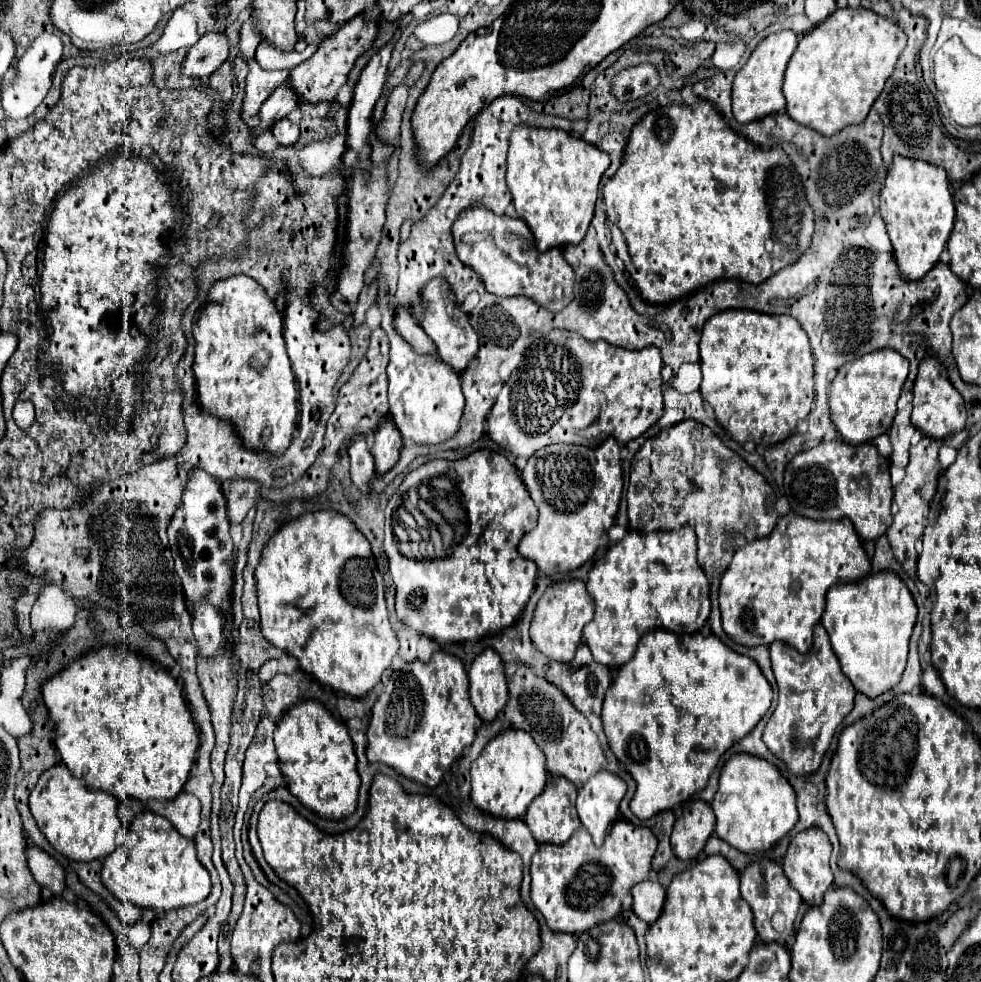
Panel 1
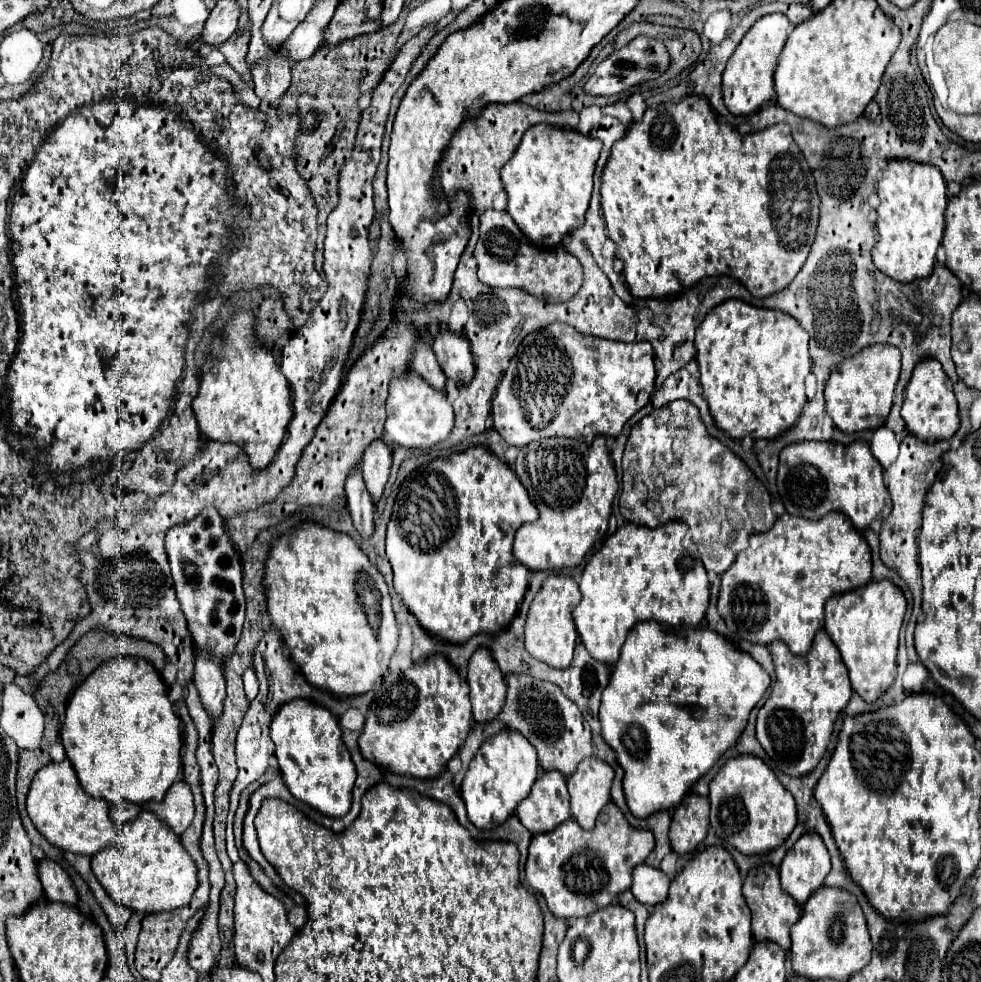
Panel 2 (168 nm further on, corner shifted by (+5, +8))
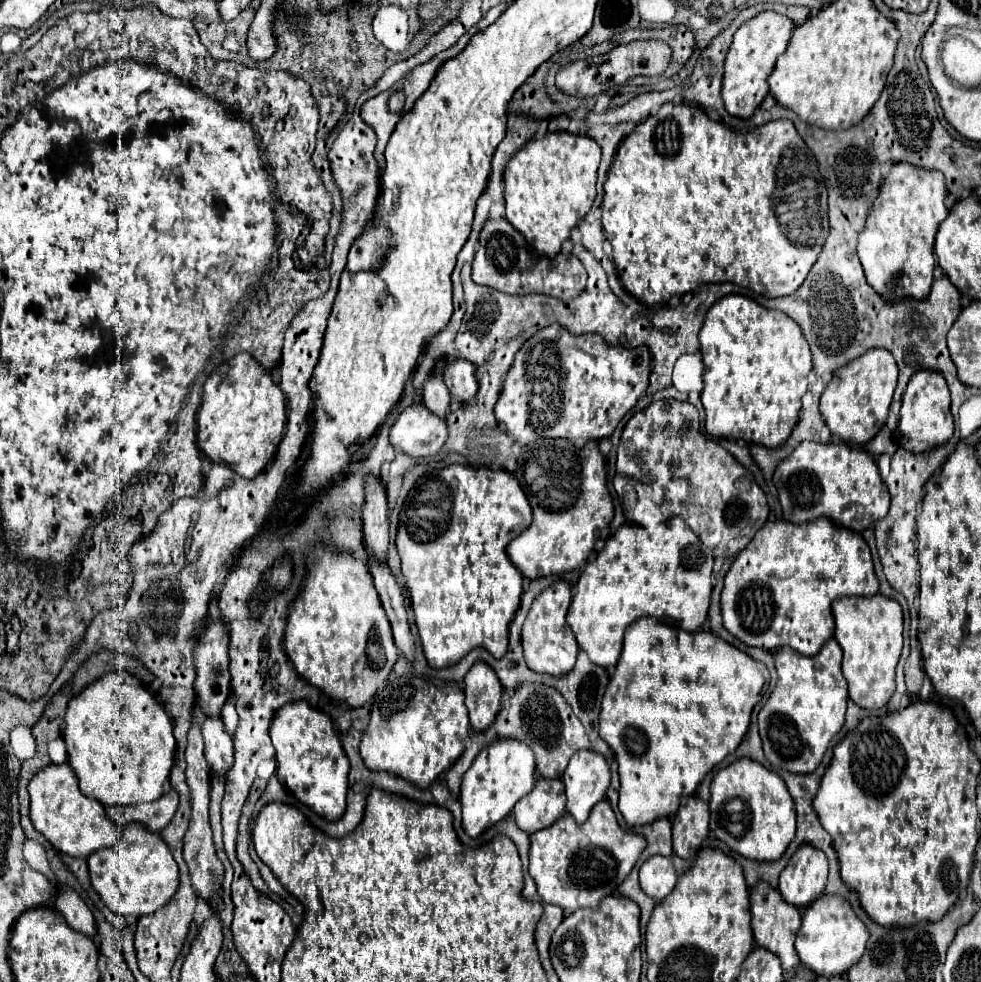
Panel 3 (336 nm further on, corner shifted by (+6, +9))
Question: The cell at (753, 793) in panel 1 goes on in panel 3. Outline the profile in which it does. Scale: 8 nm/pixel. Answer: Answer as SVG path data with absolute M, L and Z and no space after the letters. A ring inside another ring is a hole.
M737 759L713 777L709 807L715 837L747 859L779 859L795 835L795 807L783 779L753 759Z

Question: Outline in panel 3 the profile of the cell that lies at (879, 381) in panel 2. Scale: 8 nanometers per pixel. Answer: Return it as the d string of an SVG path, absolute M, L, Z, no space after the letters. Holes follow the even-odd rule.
M871 349L867 355L853 359L847 367L839 367L821 395L821 415L831 429L845 443L867 443L885 425L891 397L897 385L897 363L887 349Z

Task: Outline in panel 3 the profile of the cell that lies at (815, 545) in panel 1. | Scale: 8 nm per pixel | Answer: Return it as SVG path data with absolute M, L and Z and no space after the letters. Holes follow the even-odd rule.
M785 519L767 521L743 549L731 569L725 575L721 591L721 613L723 625L745 645L761 649L779 649L783 645L793 647L803 655L817 655L819 649L833 637L833 615L831 603L841 597L875 595L879 589L871 551L861 533L847 531L831 523L831 519L813 519L811 523L787 523Z

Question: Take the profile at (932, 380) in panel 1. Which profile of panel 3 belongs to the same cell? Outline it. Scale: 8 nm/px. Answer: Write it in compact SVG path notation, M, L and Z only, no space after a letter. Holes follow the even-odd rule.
M917 371L909 379L903 395L897 443L913 453L925 453L947 443L953 435L953 415L949 411L949 405L949 387L943 375L937 371Z

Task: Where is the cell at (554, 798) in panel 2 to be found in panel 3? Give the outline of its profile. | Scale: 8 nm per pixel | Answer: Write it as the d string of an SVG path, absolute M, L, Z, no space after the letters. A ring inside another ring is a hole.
M537 779L533 791L521 797L513 809L517 825L529 835L555 823L565 815L567 795L561 779Z

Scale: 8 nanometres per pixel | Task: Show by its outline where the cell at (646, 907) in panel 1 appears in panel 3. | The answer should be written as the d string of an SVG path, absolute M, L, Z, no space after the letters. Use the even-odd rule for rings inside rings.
M661 855L647 859L639 871L639 883L643 893L653 897L655 901L665 899L677 883L677 873L673 869L671 859Z

